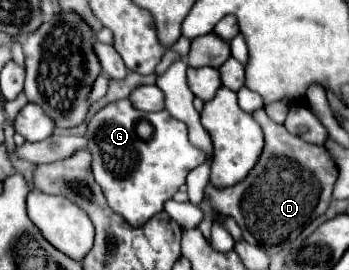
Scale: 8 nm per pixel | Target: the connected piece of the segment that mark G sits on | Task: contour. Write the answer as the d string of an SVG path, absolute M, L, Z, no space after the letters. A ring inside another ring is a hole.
M130 99L110 103L102 111L92 115L88 119L86 139L88 151L92 153L92 171L96 183L102 187L106 199L110 201L110 207L134 227L142 227L152 215L162 211L164 203L172 199L180 185L186 183L186 175L206 161L206 153L190 143L188 127L182 121L170 117L168 111L158 113L140 111L130 103Z

